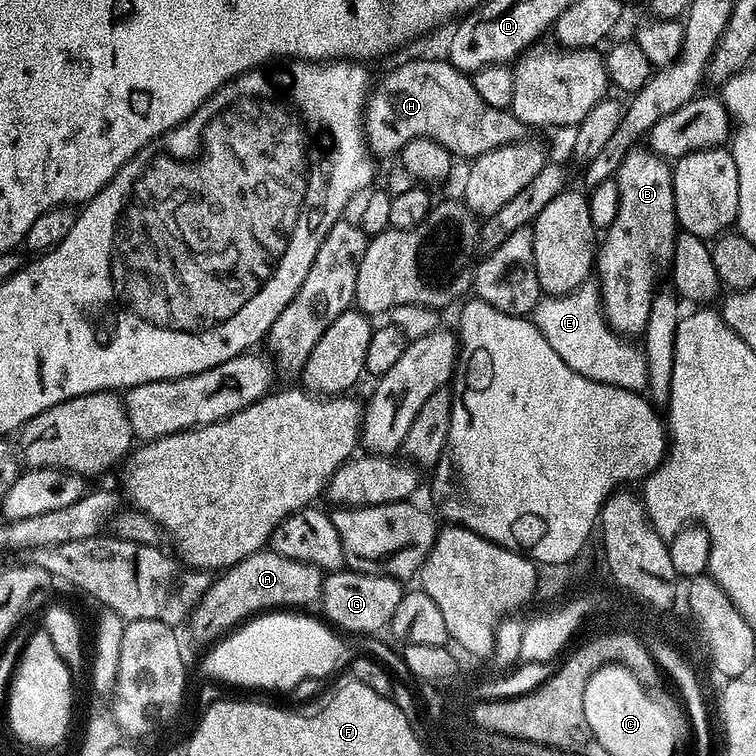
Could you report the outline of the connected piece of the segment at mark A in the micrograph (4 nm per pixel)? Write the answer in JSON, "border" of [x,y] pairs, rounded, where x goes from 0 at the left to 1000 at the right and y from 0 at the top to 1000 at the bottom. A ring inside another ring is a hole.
{"border":[[[345,728],[316,741],[307,751],[295,753],[279,769],[270,790],[251,816],[254,836],[265,847],[286,849],[313,828],[356,807],[402,807],[406,799],[417,800],[423,791],[430,758],[414,746],[373,738],[373,733]]]}

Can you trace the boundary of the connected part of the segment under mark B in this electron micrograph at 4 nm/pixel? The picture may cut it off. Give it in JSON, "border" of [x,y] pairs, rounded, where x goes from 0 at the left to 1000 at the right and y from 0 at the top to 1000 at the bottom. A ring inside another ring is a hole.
{"border":[[[841,193],[831,201],[812,231],[817,246],[817,283],[807,299],[798,303],[796,316],[788,331],[786,365],[794,382],[794,405],[799,425],[827,447],[841,447],[852,438],[860,417],[862,396],[869,389],[868,344],[888,345],[892,320],[897,311],[889,217],[876,206],[866,206],[856,194]]]}

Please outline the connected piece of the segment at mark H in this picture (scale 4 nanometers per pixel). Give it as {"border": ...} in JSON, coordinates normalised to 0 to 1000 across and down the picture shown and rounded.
{"border":[[[591,78],[582,79],[540,79],[513,95],[503,107],[496,107],[488,120],[487,135],[481,140],[481,183],[487,187],[487,200],[493,208],[522,208],[548,183],[569,183],[585,188],[599,208],[619,206],[628,209],[655,196],[671,190],[681,190],[694,184],[696,167],[679,148],[669,143],[648,140],[648,135],[638,131],[638,124],[627,119],[620,97],[607,95]]]}

